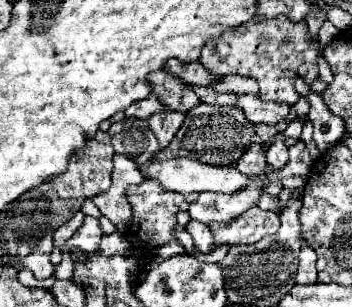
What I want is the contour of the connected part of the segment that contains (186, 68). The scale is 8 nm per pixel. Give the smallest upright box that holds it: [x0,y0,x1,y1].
[165,59,221,85]

